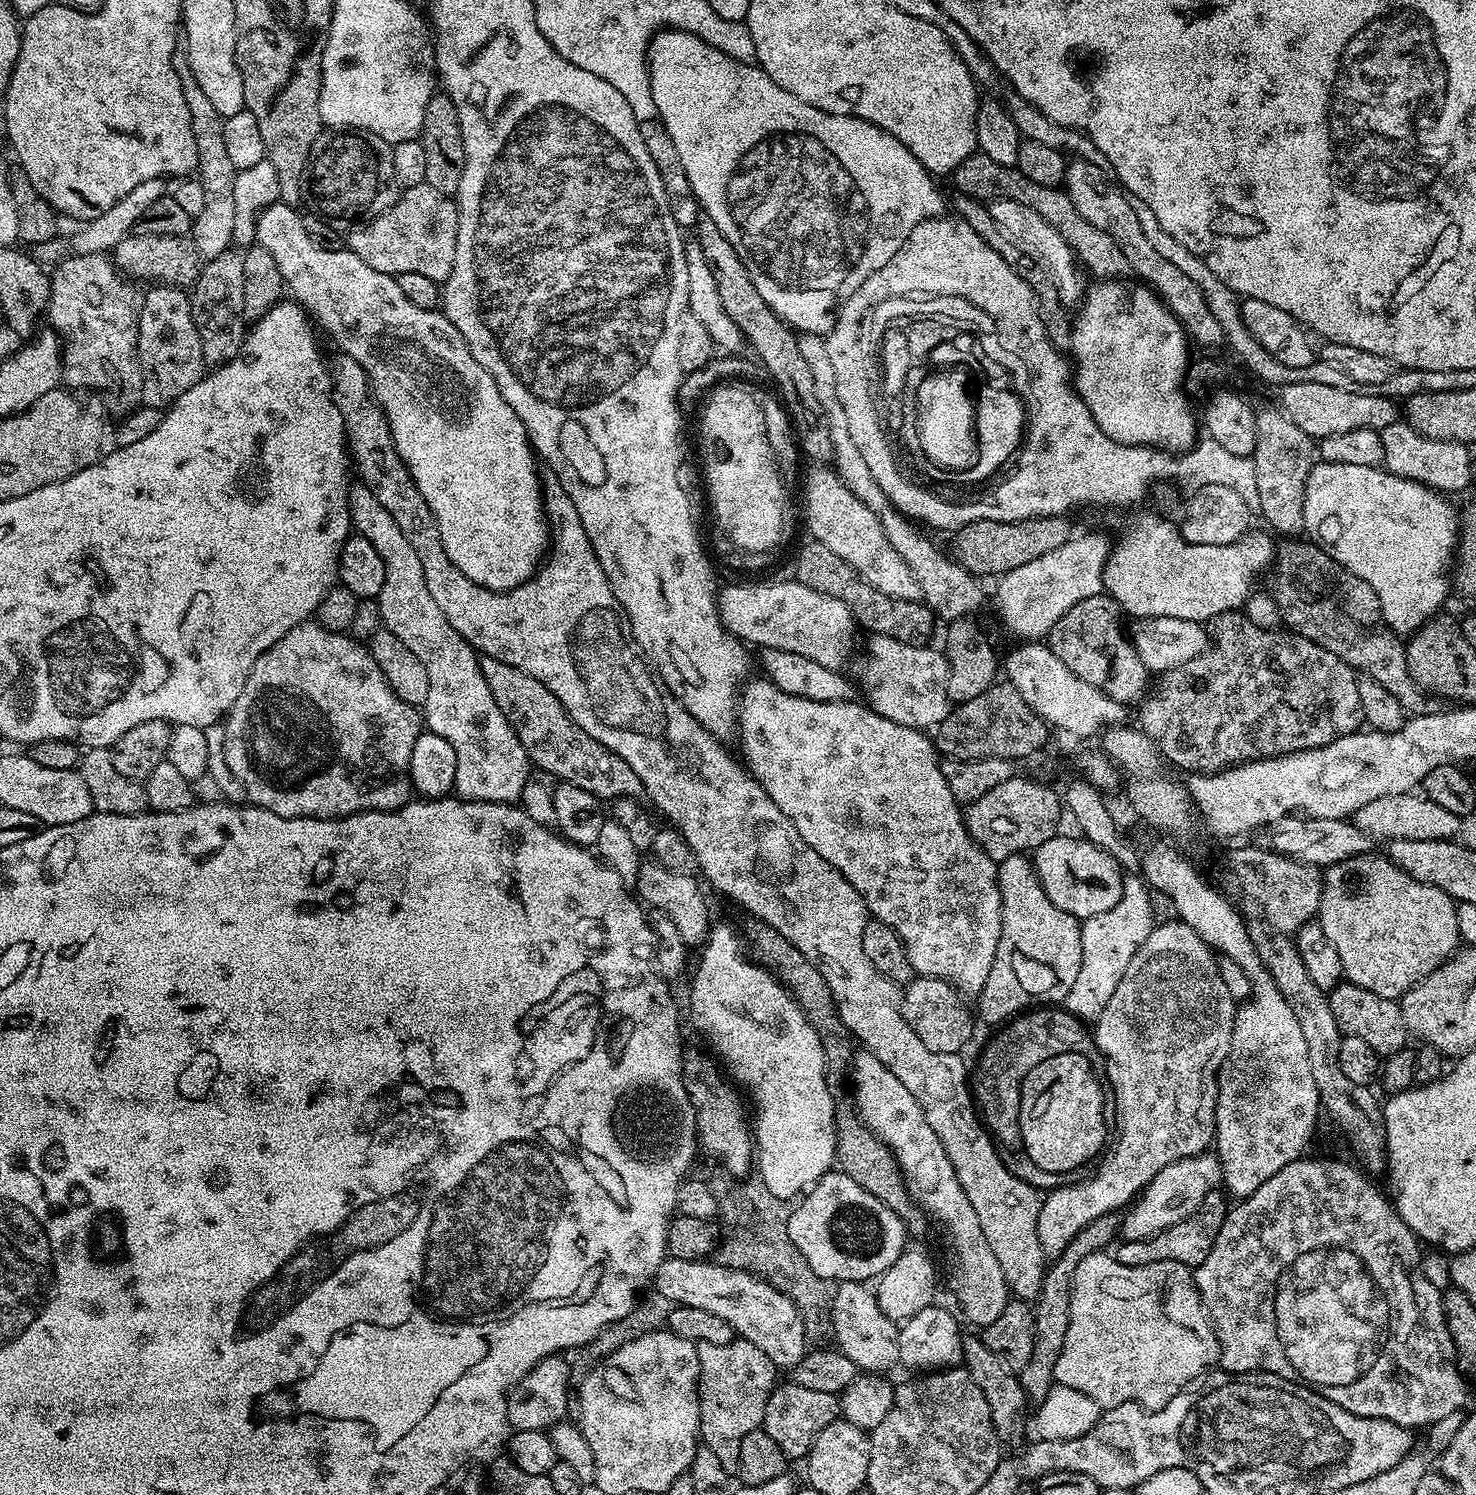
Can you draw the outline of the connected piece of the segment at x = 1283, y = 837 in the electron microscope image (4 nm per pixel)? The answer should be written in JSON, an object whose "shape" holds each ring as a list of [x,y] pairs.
{"shape":[[[1300,814],[1283,816],[1278,822],[1269,824],[1266,829],[1267,847],[1273,852],[1288,856],[1291,860],[1297,860],[1303,864],[1313,864],[1321,870],[1331,864],[1342,862],[1346,858],[1354,858],[1362,854],[1369,847],[1369,837],[1358,830],[1351,819],[1331,820],[1330,818],[1305,818]]]}

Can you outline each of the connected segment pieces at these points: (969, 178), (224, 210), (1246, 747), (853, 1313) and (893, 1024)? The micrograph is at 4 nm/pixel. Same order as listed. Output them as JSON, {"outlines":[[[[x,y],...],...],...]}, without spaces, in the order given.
{"outlines":[[[[979,150],[973,152],[970,158],[963,160],[952,171],[950,180],[956,183],[954,188],[957,193],[970,195],[981,202],[1001,199],[1022,202],[1022,206],[1030,206],[1030,210],[1034,210],[1041,218],[1046,218],[1046,222],[1050,222],[1050,226],[1059,230],[1062,238],[1066,238],[1066,242],[1076,253],[1079,263],[1086,268],[1088,264],[1087,271],[1089,273],[1092,271],[1096,278],[1116,278],[1119,277],[1116,276],[1119,272],[1127,273],[1129,271],[1126,254],[1122,254],[1122,250],[1118,250],[1114,238],[1110,238],[1110,234],[1106,234],[1106,230],[1098,230],[1098,226],[1090,226],[1090,222],[1086,222],[1082,218],[1082,214],[1078,214],[1078,209],[1075,208],[1074,202],[1070,202],[1063,187],[1042,186],[1040,183],[1026,178],[1026,174],[1022,174],[1017,168],[999,165],[998,162],[994,162]]],[[[183,30],[176,33],[174,54],[171,55],[171,65],[178,75],[182,94],[185,95],[186,106],[189,107],[191,134],[197,143],[198,164],[196,176],[202,182],[203,205],[202,213],[193,217],[191,240],[196,244],[199,255],[205,261],[218,258],[218,254],[229,251],[234,241],[234,178],[238,169],[234,166],[226,151],[223,116],[207,100],[206,94],[199,88],[194,79],[189,64],[189,47]]],[[[1243,611],[1223,612],[1211,621],[1214,643],[1208,651],[1186,662],[1186,666],[1163,673],[1156,696],[1148,694],[1139,701],[1138,727],[1155,742],[1169,765],[1177,764],[1190,774],[1211,774],[1250,760],[1321,748],[1346,734],[1361,731],[1365,719],[1362,698],[1358,698],[1356,669],[1313,640],[1280,631],[1259,628]]],[[[841,1281],[830,1308],[830,1322],[837,1349],[846,1354],[857,1369],[877,1373],[889,1371],[888,1368],[899,1363],[897,1321],[886,1318],[878,1306],[875,1291],[863,1281]]],[[[336,354],[336,357],[333,360],[331,357],[330,360],[330,379],[332,381],[332,401],[338,406],[338,414],[342,414],[344,419],[344,431],[348,434],[351,459],[354,461],[355,467],[356,464],[360,467],[359,479],[372,491],[374,498],[378,498],[378,502],[382,502],[382,506],[386,506],[386,510],[390,510],[390,518],[394,518],[394,522],[398,522],[398,530],[402,530],[402,534],[406,534],[407,540],[410,541],[410,546],[414,546],[414,550],[422,562],[422,574],[426,578],[426,590],[430,590],[430,598],[434,598],[438,610],[442,610],[442,614],[446,614],[446,622],[450,622],[450,626],[454,626],[454,630],[458,630],[458,634],[462,634],[466,643],[471,648],[476,649],[480,656],[498,658],[498,662],[506,662],[506,666],[514,666],[518,670],[530,674],[530,678],[538,678],[542,682],[542,686],[546,686],[550,690],[550,694],[554,694],[554,698],[558,698],[558,702],[562,702],[562,706],[568,711],[570,718],[574,722],[578,722],[578,726],[582,726],[582,730],[586,730],[586,734],[590,734],[590,738],[598,738],[598,742],[602,742],[602,746],[614,750],[614,754],[618,754],[618,758],[622,758],[622,762],[628,763],[630,770],[634,770],[634,774],[638,774],[638,778],[642,778],[647,799],[652,799],[653,805],[651,804],[651,807],[657,813],[660,811],[668,819],[665,821],[671,827],[678,829],[686,838],[686,842],[692,851],[693,861],[697,865],[700,863],[700,868],[704,871],[705,877],[703,876],[703,879],[705,881],[708,879],[722,895],[729,896],[734,903],[741,904],[750,915],[756,916],[752,918],[770,925],[774,930],[778,930],[778,934],[786,937],[816,967],[818,974],[822,974],[822,978],[826,978],[826,986],[830,986],[830,994],[834,994],[836,999],[838,1014],[845,1026],[852,1031],[853,1037],[859,1043],[861,1040],[864,1043],[861,1045],[867,1051],[872,1052],[874,1058],[878,1058],[878,1062],[882,1062],[882,1066],[886,1066],[886,1070],[890,1070],[890,1074],[894,1074],[894,1078],[898,1078],[898,1082],[902,1082],[902,1086],[906,1086],[906,1090],[910,1090],[910,1094],[914,1094],[914,1098],[922,1106],[926,1122],[930,1122],[930,1130],[934,1130],[934,1134],[938,1134],[938,1138],[950,1158],[950,1166],[954,1166],[954,1174],[958,1174],[958,1182],[962,1182],[962,1190],[966,1190],[966,1198],[970,1198],[970,1206],[974,1206],[974,1214],[978,1214],[982,1234],[986,1234],[986,1242],[990,1245],[990,1250],[994,1250],[994,1258],[998,1258],[998,1266],[1002,1266],[1002,1278],[1006,1278],[1009,1293],[1018,1300],[1035,1301],[1036,1297],[1040,1295],[1040,1287],[1046,1267],[1046,1257],[1042,1250],[1042,1244],[1038,1242],[1038,1210],[1040,1209],[1042,1196],[1037,1189],[1030,1187],[1026,1182],[1022,1182],[1022,1178],[1014,1178],[1014,1174],[1010,1174],[1010,1170],[1004,1164],[1004,1156],[1001,1153],[996,1153],[997,1145],[994,1143],[988,1129],[984,1127],[972,1099],[968,1085],[970,1068],[969,1065],[964,1065],[963,1059],[965,1057],[960,1054],[945,1054],[930,1050],[930,1046],[925,1046],[922,1038],[918,1038],[918,1034],[914,1034],[914,1030],[910,1030],[906,1018],[900,1012],[901,989],[897,985],[891,984],[882,974],[878,974],[878,970],[874,970],[874,966],[870,966],[870,958],[866,958],[865,952],[862,951],[862,930],[866,930],[866,922],[870,919],[870,913],[862,894],[858,894],[858,890],[854,890],[854,886],[850,886],[850,882],[846,882],[844,875],[838,870],[834,870],[834,866],[830,866],[830,862],[826,862],[826,858],[822,858],[822,854],[818,854],[818,850],[810,850],[810,846],[806,846],[802,834],[798,834],[798,830],[794,830],[790,818],[786,818],[786,814],[782,814],[782,810],[778,810],[778,806],[774,806],[770,794],[766,794],[766,790],[760,783],[753,780],[751,775],[738,762],[738,765],[736,765],[735,760],[724,749],[725,745],[716,737],[711,736],[673,698],[671,692],[654,675],[653,669],[640,649],[636,647],[629,629],[626,627],[624,610],[620,607],[618,598],[614,598],[614,590],[610,590],[610,582],[590,546],[590,538],[586,538],[582,518],[578,514],[578,510],[574,510],[574,502],[570,502],[566,490],[560,485],[559,478],[555,474],[548,474],[548,477],[545,475],[542,480],[542,495],[546,501],[546,512],[550,517],[552,533],[550,536],[550,551],[541,563],[538,575],[527,580],[525,584],[519,584],[518,587],[511,588],[509,592],[492,592],[488,588],[478,586],[474,582],[470,582],[470,578],[466,578],[462,574],[462,570],[458,570],[458,566],[454,566],[454,562],[450,562],[450,558],[446,558],[446,550],[440,544],[436,519],[426,506],[422,494],[418,494],[418,490],[412,481],[412,475],[408,472],[408,467],[401,462],[400,456],[392,446],[388,419],[385,418],[384,411],[376,403],[370,391],[366,370],[362,370],[362,366],[358,362],[354,362],[354,358],[350,358],[347,354]]]]}

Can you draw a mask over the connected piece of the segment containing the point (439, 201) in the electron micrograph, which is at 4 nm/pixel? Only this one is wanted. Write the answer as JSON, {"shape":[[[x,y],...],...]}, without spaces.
{"shape":[[[425,183],[404,188],[394,206],[355,225],[346,236],[347,251],[358,254],[366,266],[374,266],[374,270],[394,277],[417,272],[438,282],[447,280],[452,272],[457,242],[455,199],[440,195],[438,190]]]}

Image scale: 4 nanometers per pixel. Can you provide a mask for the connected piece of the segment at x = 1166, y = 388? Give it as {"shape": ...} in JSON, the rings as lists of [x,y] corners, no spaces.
{"shape":[[[1096,282],[1093,288],[1091,285],[1082,297],[1080,313],[1077,316],[1075,313],[1072,320],[1070,356],[1074,361],[1074,387],[1082,402],[1086,402],[1094,422],[1098,422],[1102,434],[1114,438],[1114,442],[1142,444],[1183,454],[1198,439],[1198,416],[1196,420],[1184,393],[1190,367],[1190,337],[1184,325],[1151,288],[1140,282],[1132,285],[1116,283],[1120,282]]]}

